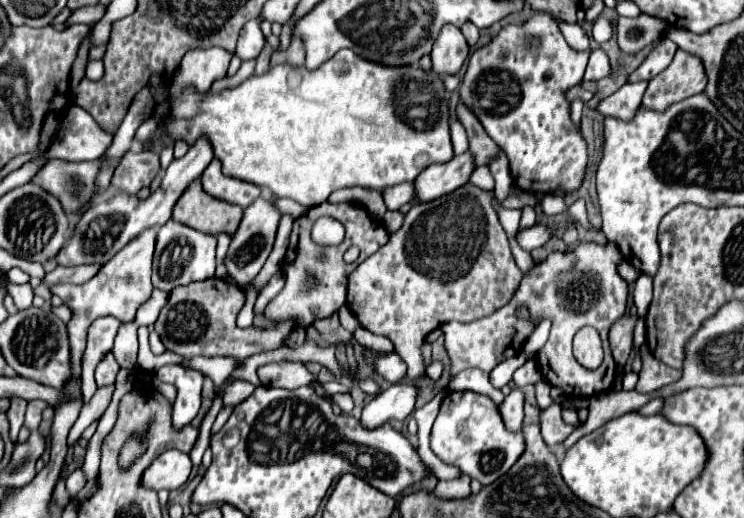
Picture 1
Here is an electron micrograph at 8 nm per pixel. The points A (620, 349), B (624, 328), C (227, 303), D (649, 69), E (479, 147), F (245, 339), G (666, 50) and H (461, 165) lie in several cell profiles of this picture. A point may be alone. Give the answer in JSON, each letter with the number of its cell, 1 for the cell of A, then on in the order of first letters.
{"A":1,"B":1,"C":2,"D":3,"E":4,"F":2,"G":3,"H":5}

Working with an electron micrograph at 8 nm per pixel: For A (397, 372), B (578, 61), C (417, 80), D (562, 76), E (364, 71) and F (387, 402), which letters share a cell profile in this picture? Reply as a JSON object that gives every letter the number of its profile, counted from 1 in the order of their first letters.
{"A":1,"B":2,"C":3,"D":2,"E":3,"F":4}

